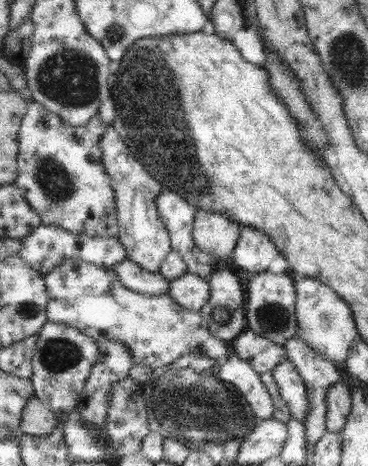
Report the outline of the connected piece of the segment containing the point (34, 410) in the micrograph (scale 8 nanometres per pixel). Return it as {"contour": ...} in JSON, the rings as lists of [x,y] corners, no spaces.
{"contour":[[[33,396],[23,409],[19,426],[25,434],[45,436],[56,429],[58,419],[47,405]]]}

